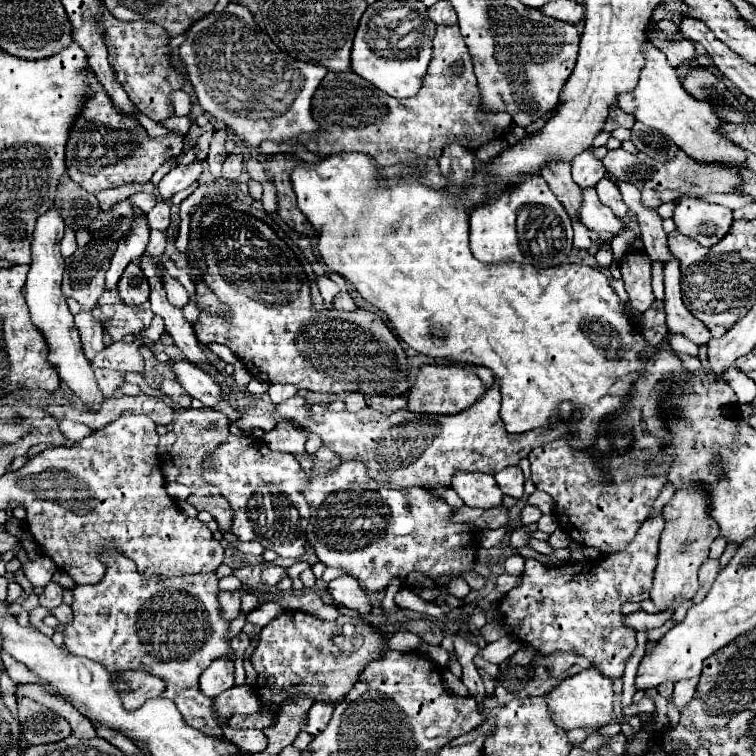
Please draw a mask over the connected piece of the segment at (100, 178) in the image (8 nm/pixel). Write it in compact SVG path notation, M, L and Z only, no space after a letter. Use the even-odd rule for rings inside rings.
M87 70L87 80L95 90L95 96L89 98L83 106L79 120L73 124L69 142L67 142L67 174L87 192L99 192L107 188L117 188L131 182L149 182L153 172L169 158L181 154L183 138L175 132L169 132L161 138L149 138L145 128L129 118L121 116L107 92L101 88L91 70Z

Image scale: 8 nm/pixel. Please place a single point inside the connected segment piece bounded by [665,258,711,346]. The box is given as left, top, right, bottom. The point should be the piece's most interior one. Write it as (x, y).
(680, 321)

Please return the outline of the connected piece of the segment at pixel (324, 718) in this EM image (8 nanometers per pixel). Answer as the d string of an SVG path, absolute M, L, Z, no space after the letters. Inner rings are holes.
M313 704L309 714L307 714L307 726L305 726L305 732L309 732L313 738L325 730L325 726L329 724L331 720L331 712L333 712L333 706L331 704Z

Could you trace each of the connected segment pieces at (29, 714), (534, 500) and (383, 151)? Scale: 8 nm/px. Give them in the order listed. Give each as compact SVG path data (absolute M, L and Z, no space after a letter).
M29 698L19 700L19 720L29 744L51 744L71 734L65 718Z
M535 490L535 492L527 498L527 504L539 508L543 514L551 514L553 508L555 508L553 498L551 498L547 492L541 492L541 490Z
M457 24L437 26L437 34L433 38L433 58L429 62L425 80L417 96L397 100L377 90L373 84L365 82L361 76L357 76L351 70L337 72L337 74L327 72L327 76L321 80L311 100L311 112L313 112L313 120L319 124L321 130L309 136L305 134L301 136L301 140L309 148L309 152L321 158L341 154L341 152L363 152L381 166L393 166L393 164L415 160L419 157L439 158L445 144L451 144L451 142L457 142L469 150L477 150L481 144L485 144L483 120L487 118L487 114L481 110L481 96L479 96L477 80L473 74L473 62Z

